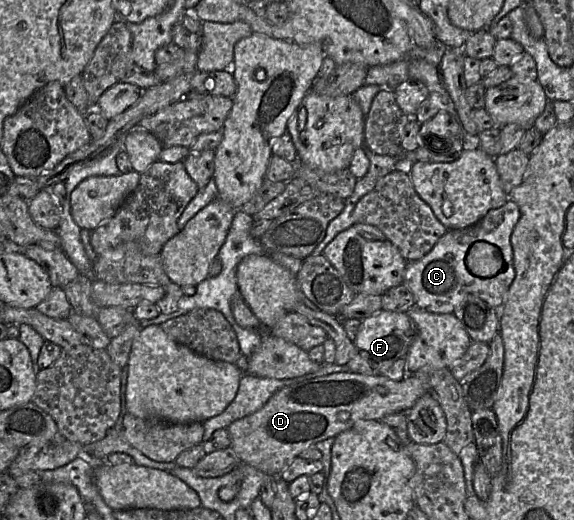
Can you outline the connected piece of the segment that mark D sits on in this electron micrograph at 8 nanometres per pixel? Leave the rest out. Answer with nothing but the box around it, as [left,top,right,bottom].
[227,372,426,477]

